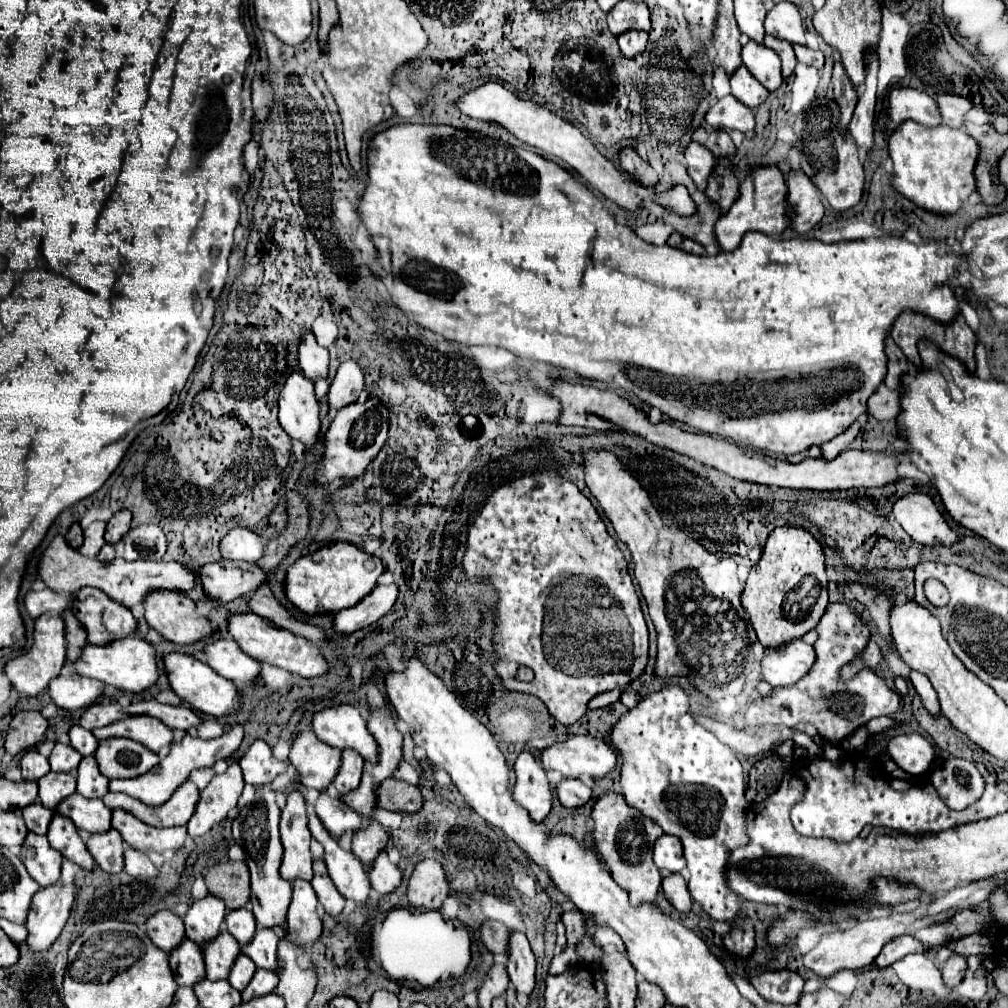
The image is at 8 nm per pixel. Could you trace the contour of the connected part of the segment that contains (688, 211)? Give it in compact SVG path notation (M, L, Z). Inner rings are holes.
M673 187L671 191L667 191L663 195L655 195L655 201L661 207L667 207L669 211L675 211L679 215L693 215L695 213L695 203L689 197L685 187Z

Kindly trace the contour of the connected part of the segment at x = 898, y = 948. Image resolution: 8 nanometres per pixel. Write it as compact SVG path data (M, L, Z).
M899 937L883 947L883 951L875 957L875 965L889 967L909 953L923 953L923 951L925 951L925 947L921 941L917 941L913 937Z

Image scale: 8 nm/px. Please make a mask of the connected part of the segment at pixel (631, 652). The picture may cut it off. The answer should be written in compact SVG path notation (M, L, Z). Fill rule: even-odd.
M537 473L537 475L525 475L519 477L503 487L499 487L487 501L487 505L481 509L477 521L469 527L469 537L467 537L467 551L463 557L463 569L465 575L469 579L469 583L487 583L493 585L497 591L497 613L495 613L495 637L493 637L493 647L497 653L497 663L495 663L495 671L497 675L503 679L503 685L507 691L519 691L519 693L531 693L535 697L539 697L549 713L563 725L573 725L575 721L579 721L585 711L587 711L587 703L603 693L603 691L611 691L615 687L627 687L627 683L635 681L645 665L647 665L647 649L649 649L649 633L647 633L647 625L643 619L643 611L641 611L641 603L633 585L633 579L627 571L627 561L621 553L621 549L617 547L617 541L607 533L607 527L601 519L601 515L597 513L597 509L591 505L591 501L577 489L577 485L573 485L571 481L563 479L557 473ZM521 667L529 667L533 669L535 677L533 681L525 683L517 679L517 671Z

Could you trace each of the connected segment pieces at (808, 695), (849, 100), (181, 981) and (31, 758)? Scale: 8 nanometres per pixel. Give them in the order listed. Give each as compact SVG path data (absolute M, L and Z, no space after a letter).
M839 603L829 605L815 631L819 633L819 639L815 643L815 651L817 651L815 667L799 683L789 687L777 687L773 689L771 697L767 699L759 697L757 701L753 701L747 709L745 725L753 727L765 723L771 725L783 723L787 727L793 727L799 721L811 721L821 737L827 737L831 741L841 741L843 737L851 735L857 727L865 725L869 719L881 715L891 717L897 711L899 695L891 687L887 687L887 683L879 679L873 671L863 669L851 681L841 681L839 677L839 667L853 661L869 641L867 627L847 605L839 605Z
M837 61L835 69L833 69L833 97L839 105L839 127L845 131L845 135L849 133L849 123L851 123L851 115L855 111L855 103L857 103L857 89L855 85L847 79L847 73L843 69L843 65Z
M185 939L173 953L171 953L171 969L175 975L177 985L181 987L195 987L199 981L205 979L205 963L203 963L203 949L193 941Z
M27 751L21 759L21 771L23 771L23 779L39 781L43 775L49 773L49 761L37 751Z

